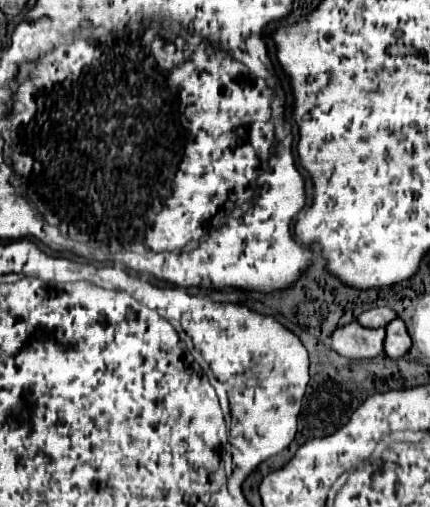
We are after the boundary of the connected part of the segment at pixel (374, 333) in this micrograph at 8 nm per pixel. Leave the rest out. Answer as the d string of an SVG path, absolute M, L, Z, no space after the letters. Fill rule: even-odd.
M353 321L337 327L329 337L329 345L347 359L373 359L383 351L383 339L383 329L367 329Z

